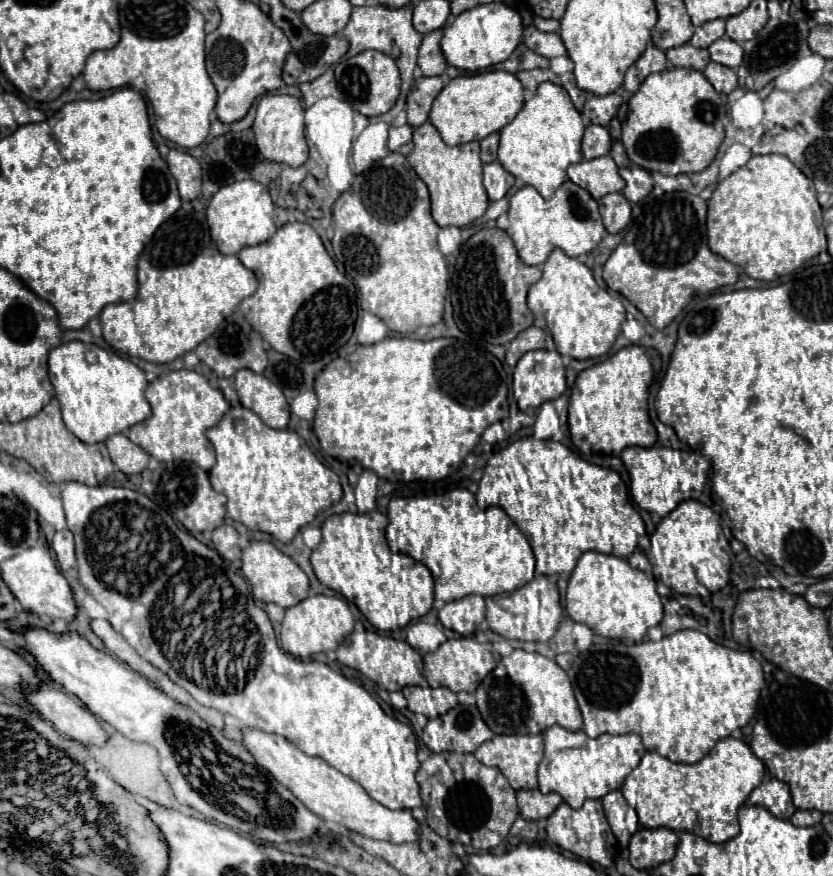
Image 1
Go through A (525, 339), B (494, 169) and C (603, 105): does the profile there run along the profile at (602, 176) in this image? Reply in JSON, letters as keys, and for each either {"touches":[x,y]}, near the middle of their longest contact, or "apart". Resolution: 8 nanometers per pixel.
{"A":"apart","B":"apart","C":"apart"}

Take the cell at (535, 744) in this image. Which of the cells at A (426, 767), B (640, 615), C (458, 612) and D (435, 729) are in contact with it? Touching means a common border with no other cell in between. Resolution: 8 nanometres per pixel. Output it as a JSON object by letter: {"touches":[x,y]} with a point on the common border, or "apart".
{"A":{"touches":[497,768]},"B":"apart","C":"apart","D":{"touches":[483,743]}}

